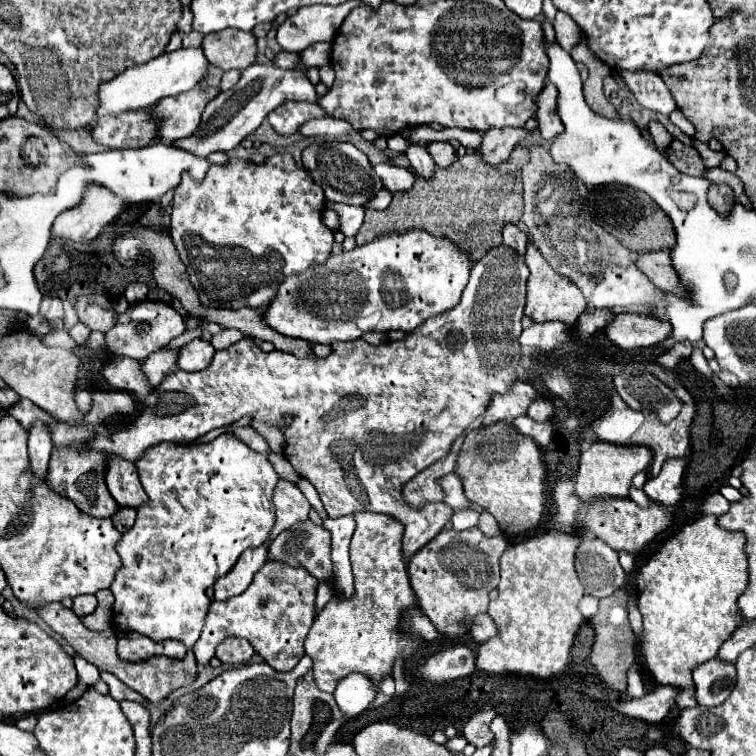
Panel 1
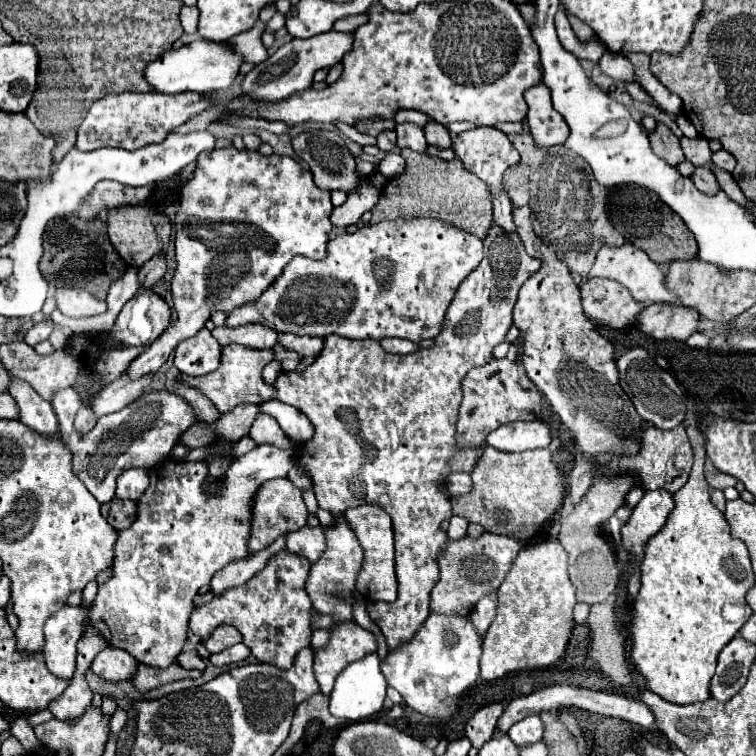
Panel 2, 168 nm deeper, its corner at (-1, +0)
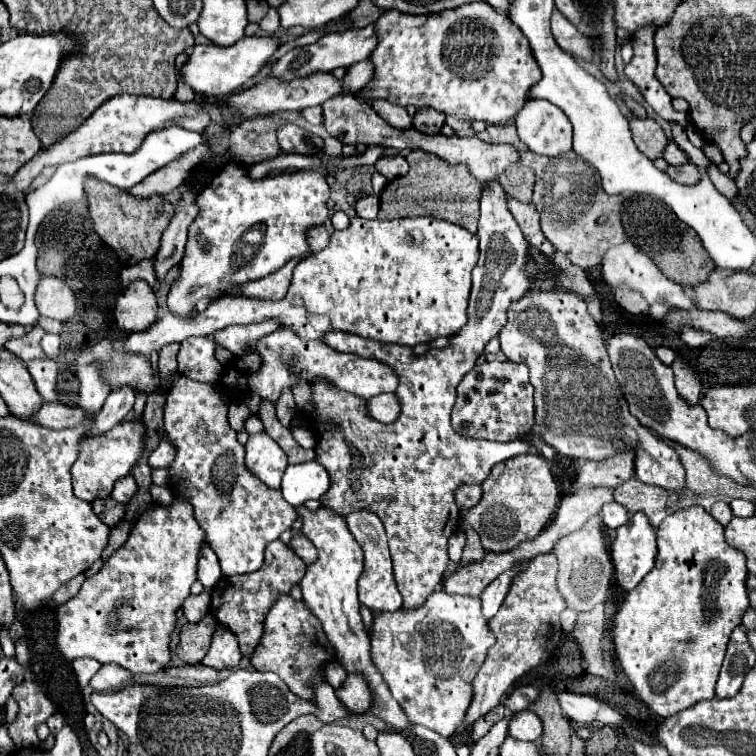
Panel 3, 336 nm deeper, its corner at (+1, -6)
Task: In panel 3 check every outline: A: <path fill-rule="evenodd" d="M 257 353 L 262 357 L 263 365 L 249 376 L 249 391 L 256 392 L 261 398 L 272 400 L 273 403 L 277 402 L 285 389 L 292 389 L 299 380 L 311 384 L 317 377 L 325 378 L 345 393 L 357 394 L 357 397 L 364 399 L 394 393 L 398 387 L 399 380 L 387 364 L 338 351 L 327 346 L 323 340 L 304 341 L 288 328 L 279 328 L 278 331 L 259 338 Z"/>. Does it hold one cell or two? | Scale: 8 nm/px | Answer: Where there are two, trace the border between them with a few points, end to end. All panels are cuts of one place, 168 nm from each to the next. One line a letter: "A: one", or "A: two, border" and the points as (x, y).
A: one

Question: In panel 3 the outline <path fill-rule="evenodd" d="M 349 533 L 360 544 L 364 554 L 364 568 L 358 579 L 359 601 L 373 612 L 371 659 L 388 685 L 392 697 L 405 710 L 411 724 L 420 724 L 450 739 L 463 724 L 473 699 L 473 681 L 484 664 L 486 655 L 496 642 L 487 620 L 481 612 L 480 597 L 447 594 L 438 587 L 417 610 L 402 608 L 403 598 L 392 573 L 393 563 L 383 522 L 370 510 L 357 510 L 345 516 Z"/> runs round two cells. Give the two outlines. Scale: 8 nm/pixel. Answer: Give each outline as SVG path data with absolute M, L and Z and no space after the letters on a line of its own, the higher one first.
M357 510L345 516L349 533L360 544L364 554L364 568L358 579L359 601L375 612L394 612L402 608L403 598L392 573L393 563L389 552L389 544L383 522L377 514L370 510Z
M438 587L426 599L424 605L417 608L417 610L406 610L405 608L400 608L394 612L384 611L373 613L373 631L370 637L372 662L384 679L384 683L388 685L392 697L396 699L396 702L398 702L401 708L405 710L407 717L411 719L411 724L420 724L428 729L430 728L430 730L440 734L442 738L450 739L455 735L458 727L463 724L466 711L468 710L470 703L472 703L474 677L476 677L478 670L480 670L482 664L484 664L489 648L496 642L491 629L487 627L486 618L482 615L480 597L447 594L447 592L444 592L441 587Z

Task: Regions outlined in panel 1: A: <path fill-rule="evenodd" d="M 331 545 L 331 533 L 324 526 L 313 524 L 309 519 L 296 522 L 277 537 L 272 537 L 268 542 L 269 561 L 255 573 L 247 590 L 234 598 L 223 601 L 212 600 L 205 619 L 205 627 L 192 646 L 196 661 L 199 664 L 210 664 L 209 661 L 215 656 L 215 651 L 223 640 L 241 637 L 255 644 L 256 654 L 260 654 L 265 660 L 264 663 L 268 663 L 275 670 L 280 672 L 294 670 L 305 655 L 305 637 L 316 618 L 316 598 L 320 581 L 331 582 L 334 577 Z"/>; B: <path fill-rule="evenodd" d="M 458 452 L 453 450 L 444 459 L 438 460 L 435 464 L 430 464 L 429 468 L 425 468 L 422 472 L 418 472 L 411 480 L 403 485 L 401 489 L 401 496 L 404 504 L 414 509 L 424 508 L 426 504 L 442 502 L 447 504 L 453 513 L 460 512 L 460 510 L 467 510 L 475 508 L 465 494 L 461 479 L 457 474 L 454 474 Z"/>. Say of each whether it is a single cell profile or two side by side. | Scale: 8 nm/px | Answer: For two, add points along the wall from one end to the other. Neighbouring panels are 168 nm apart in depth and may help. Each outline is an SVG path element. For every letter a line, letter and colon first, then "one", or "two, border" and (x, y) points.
A: two, border (269, 560), (272, 558), (274, 560), (281, 560), (293, 567), (304, 567), (319, 581)
B: two, border (453, 473), (445, 473), (437, 480), (441, 488), (443, 500)

